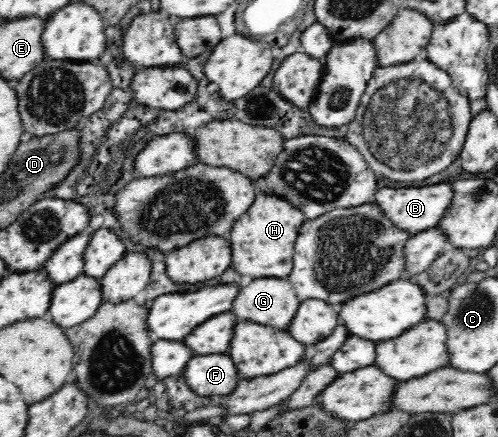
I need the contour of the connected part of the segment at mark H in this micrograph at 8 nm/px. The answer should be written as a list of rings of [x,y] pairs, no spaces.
[[[258,194],[256,202],[238,218],[227,236],[232,247],[234,270],[241,276],[247,275],[253,279],[287,279],[294,265],[294,242],[304,222],[304,211],[292,202],[274,194]]]

